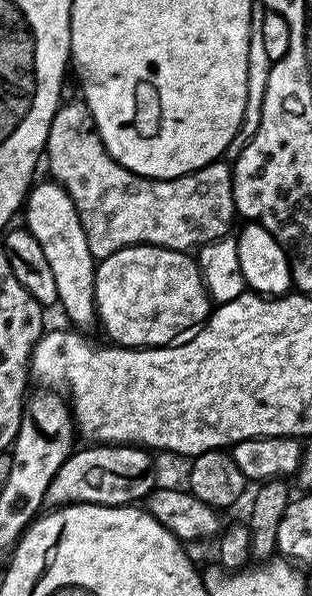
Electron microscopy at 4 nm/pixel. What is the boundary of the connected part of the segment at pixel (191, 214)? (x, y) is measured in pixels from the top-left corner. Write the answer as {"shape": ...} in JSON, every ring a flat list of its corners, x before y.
{"shape":[[63,102,52,117,44,163,45,166,46,163,50,166,50,171,54,174,51,175,53,182,58,183,72,197,76,205,76,213,80,217,80,225,84,225,84,233,88,237,88,249,92,249,92,257,95,261,100,261,125,247,139,245,189,252,204,243,224,239,231,234,230,222,236,219,236,212,232,193,234,172,229,162,209,163,184,177,175,179,140,177,124,169,124,165,120,165,107,153,104,149,104,141,94,124,92,113,85,102,77,102]]}

